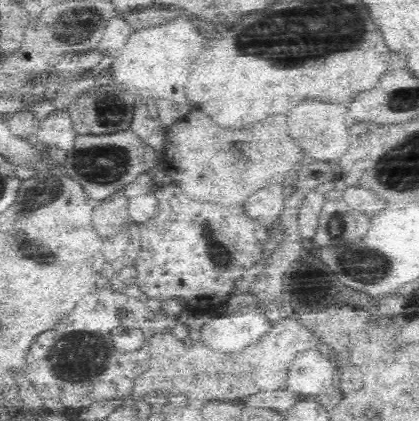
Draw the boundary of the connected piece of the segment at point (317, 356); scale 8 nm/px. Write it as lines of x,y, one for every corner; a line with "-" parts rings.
318,350
300,352
290,368
288,388
298,394
318,394
330,384
332,372
332,364

